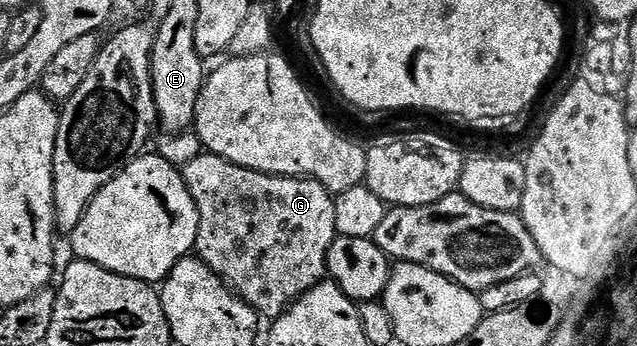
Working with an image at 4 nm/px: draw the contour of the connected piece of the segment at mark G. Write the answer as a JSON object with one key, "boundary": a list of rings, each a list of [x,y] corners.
{"boundary":[[[202,153],[194,157],[194,159],[181,168],[181,174],[185,185],[189,189],[189,193],[193,197],[193,201],[197,205],[197,213],[199,214],[194,254],[202,259],[205,265],[209,265],[213,269],[213,273],[220,275],[235,294],[247,300],[249,306],[264,320],[274,321],[278,315],[283,314],[287,310],[289,299],[286,299],[283,295],[298,297],[304,295],[311,287],[315,287],[318,283],[324,282],[325,276],[327,275],[327,254],[333,245],[333,241],[337,237],[335,230],[335,226],[337,225],[335,200],[332,192],[328,191],[325,185],[321,185],[315,179],[304,179],[294,175],[266,175],[260,171],[250,171],[236,163],[228,163],[220,155],[212,155],[210,153]]]}

